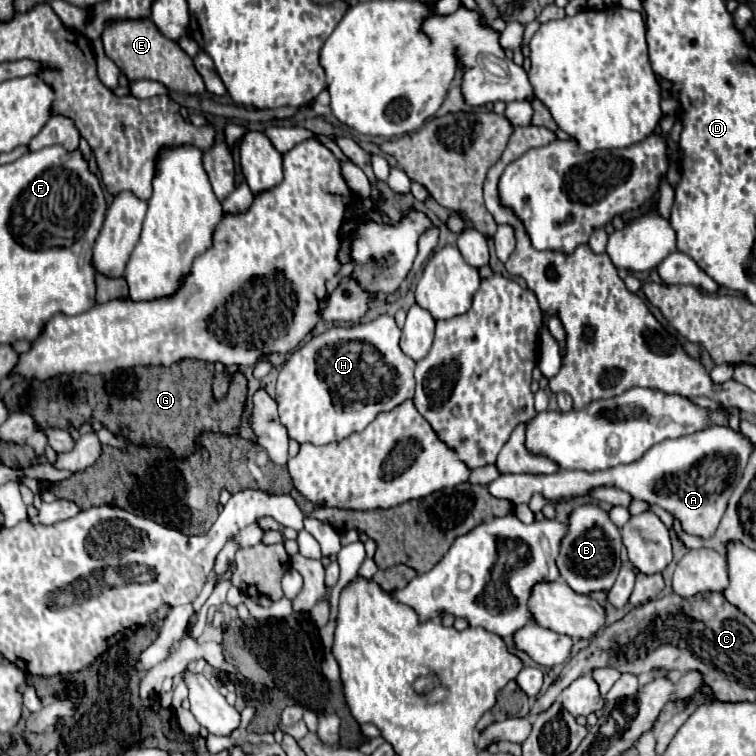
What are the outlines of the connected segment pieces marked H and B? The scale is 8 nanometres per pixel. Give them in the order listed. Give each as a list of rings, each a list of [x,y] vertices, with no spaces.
[[[390,315],[356,325],[334,327],[322,335],[314,335],[306,345],[296,349],[286,365],[280,369],[276,383],[276,401],[280,401],[280,421],[284,421],[288,435],[298,443],[326,445],[340,441],[350,433],[362,431],[380,411],[390,411],[404,399],[414,395],[414,361],[398,347],[400,329]]]
[[[596,505],[578,507],[570,515],[568,525],[570,525],[570,533],[564,539],[564,545],[560,545],[560,557],[558,557],[560,575],[566,579],[566,583],[576,593],[588,595],[592,591],[610,589],[618,577],[620,567],[622,567],[620,529],[608,519],[606,511],[602,511]]]

